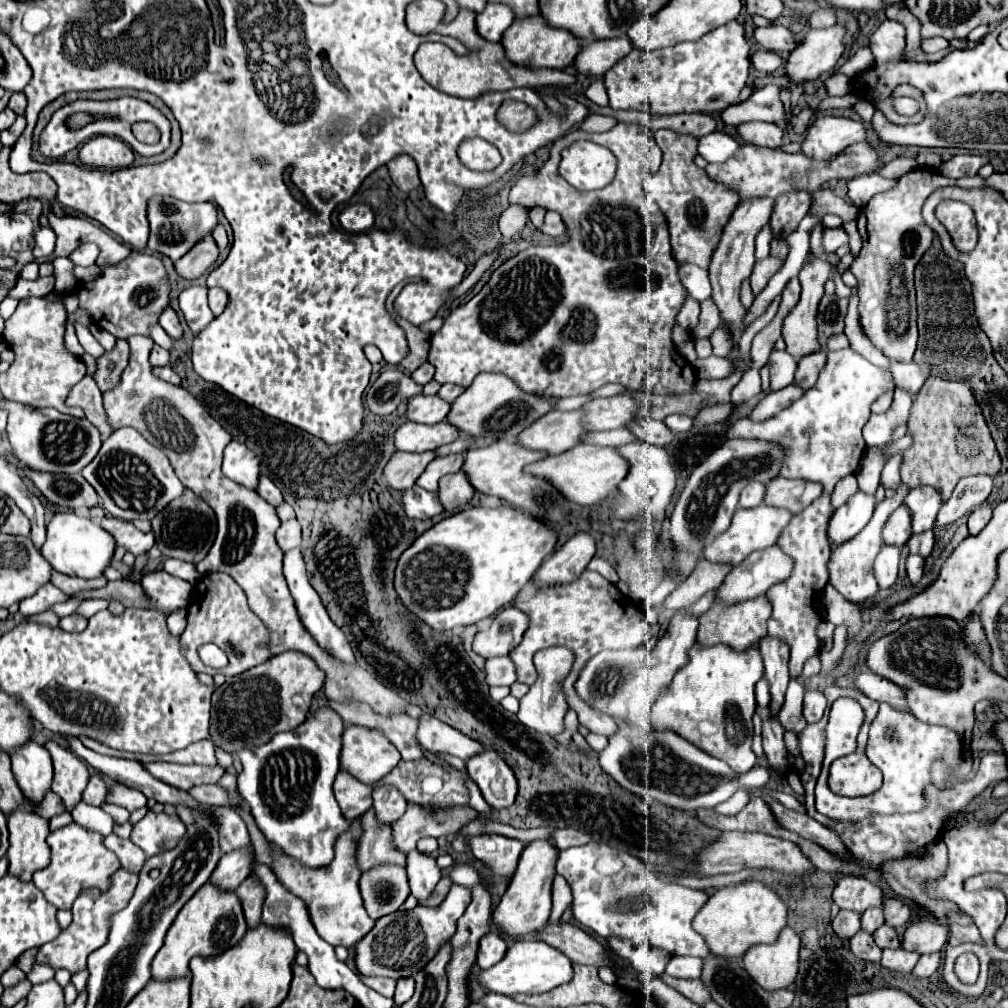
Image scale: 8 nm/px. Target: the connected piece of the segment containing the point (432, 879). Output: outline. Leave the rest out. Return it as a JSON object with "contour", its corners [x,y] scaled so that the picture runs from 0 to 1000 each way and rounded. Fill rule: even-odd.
{"contour":[[[409,843],[405,847],[405,875],[407,875],[407,885],[415,891],[415,893],[423,893],[427,891],[427,887],[431,885],[437,869],[437,861],[433,859],[433,853],[429,849],[417,847],[415,843]]]}

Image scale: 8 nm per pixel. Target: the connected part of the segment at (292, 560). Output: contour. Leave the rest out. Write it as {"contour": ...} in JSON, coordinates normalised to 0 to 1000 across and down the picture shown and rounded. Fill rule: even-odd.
{"contour":[[[292,544],[292,546],[288,546],[288,548],[282,550],[282,571],[284,571],[284,577],[286,577],[288,589],[292,593],[292,601],[296,605],[298,617],[302,619],[302,623],[306,625],[306,629],[310,629],[310,633],[315,637],[315,641],[319,645],[323,645],[329,653],[337,655],[339,659],[351,659],[351,649],[349,649],[349,643],[347,643],[341,627],[327,615],[323,603],[317,597],[317,591],[313,589],[313,585],[306,577],[304,563],[302,563],[302,556],[300,556],[300,550],[298,550],[296,544]]]}

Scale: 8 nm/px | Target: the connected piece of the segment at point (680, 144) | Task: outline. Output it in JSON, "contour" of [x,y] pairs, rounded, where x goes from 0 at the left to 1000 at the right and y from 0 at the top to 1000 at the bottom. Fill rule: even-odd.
{"contour":[[[657,127],[649,131],[649,139],[653,141],[659,157],[655,169],[639,183],[641,194],[649,196],[649,200],[661,214],[669,258],[673,262],[690,262],[702,268],[716,228],[732,204],[730,190],[724,185],[708,181],[698,169],[688,163],[688,155],[692,153],[692,137],[688,137],[687,133],[675,133]]]}

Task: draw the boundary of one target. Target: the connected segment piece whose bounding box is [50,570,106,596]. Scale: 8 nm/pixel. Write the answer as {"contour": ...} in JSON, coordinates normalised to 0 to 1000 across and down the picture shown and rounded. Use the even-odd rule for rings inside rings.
{"contour":[[[52,565],[50,577],[54,581],[58,581],[63,589],[71,591],[79,585],[91,585],[91,583],[101,583],[105,579],[105,573],[93,573],[93,575],[81,575],[81,573],[73,573],[73,571],[65,571],[65,569],[58,569],[56,565]]]}

